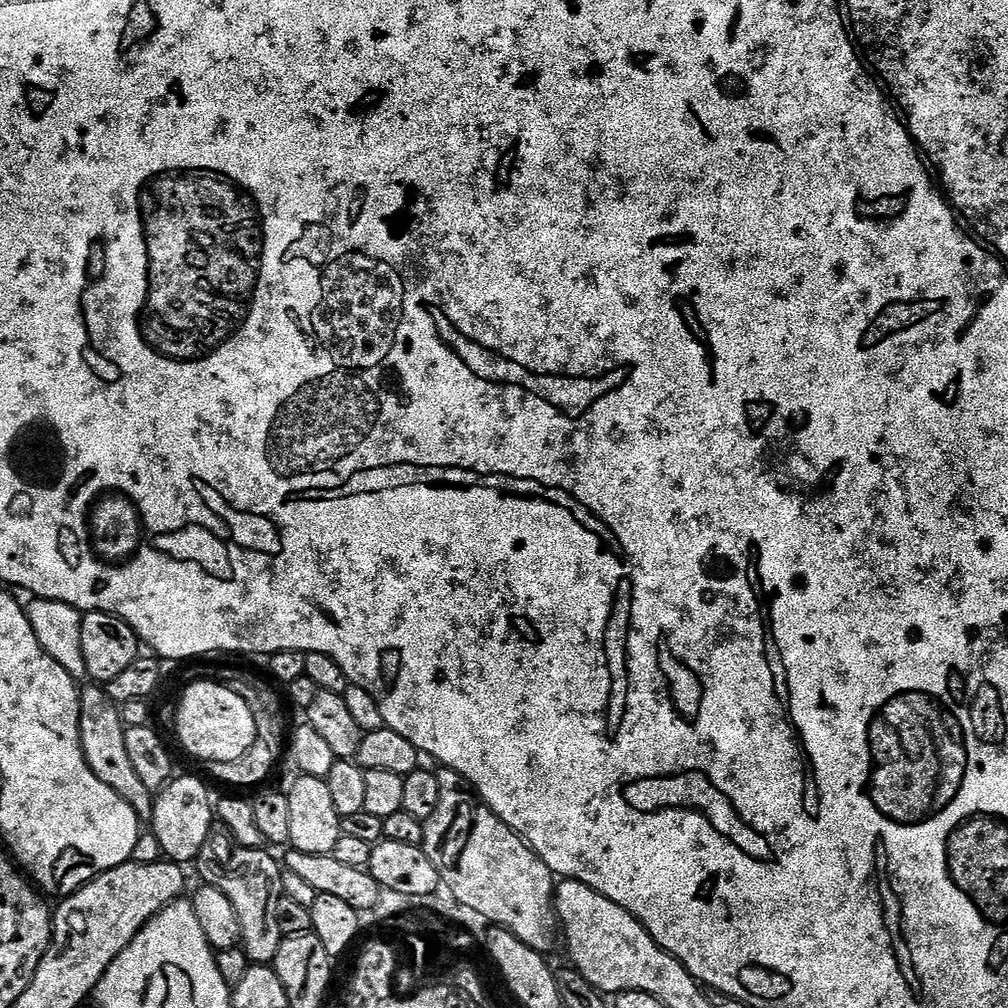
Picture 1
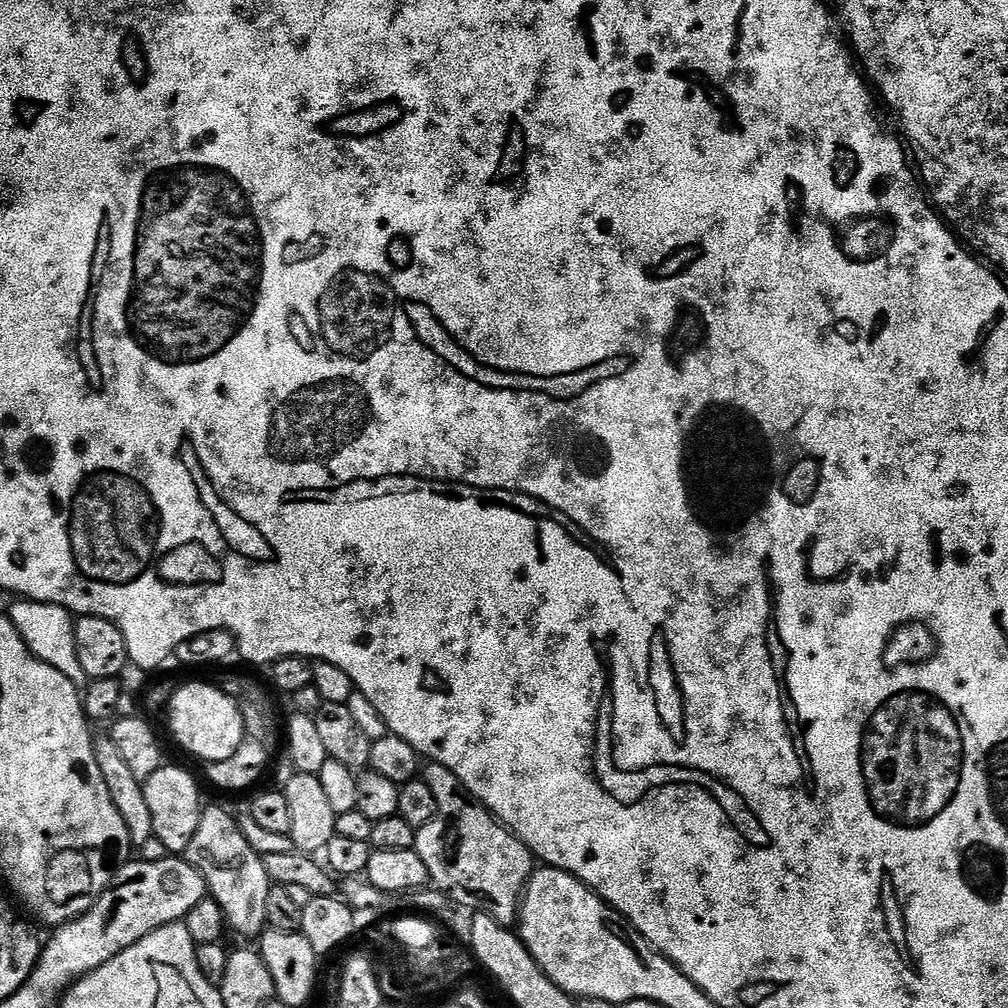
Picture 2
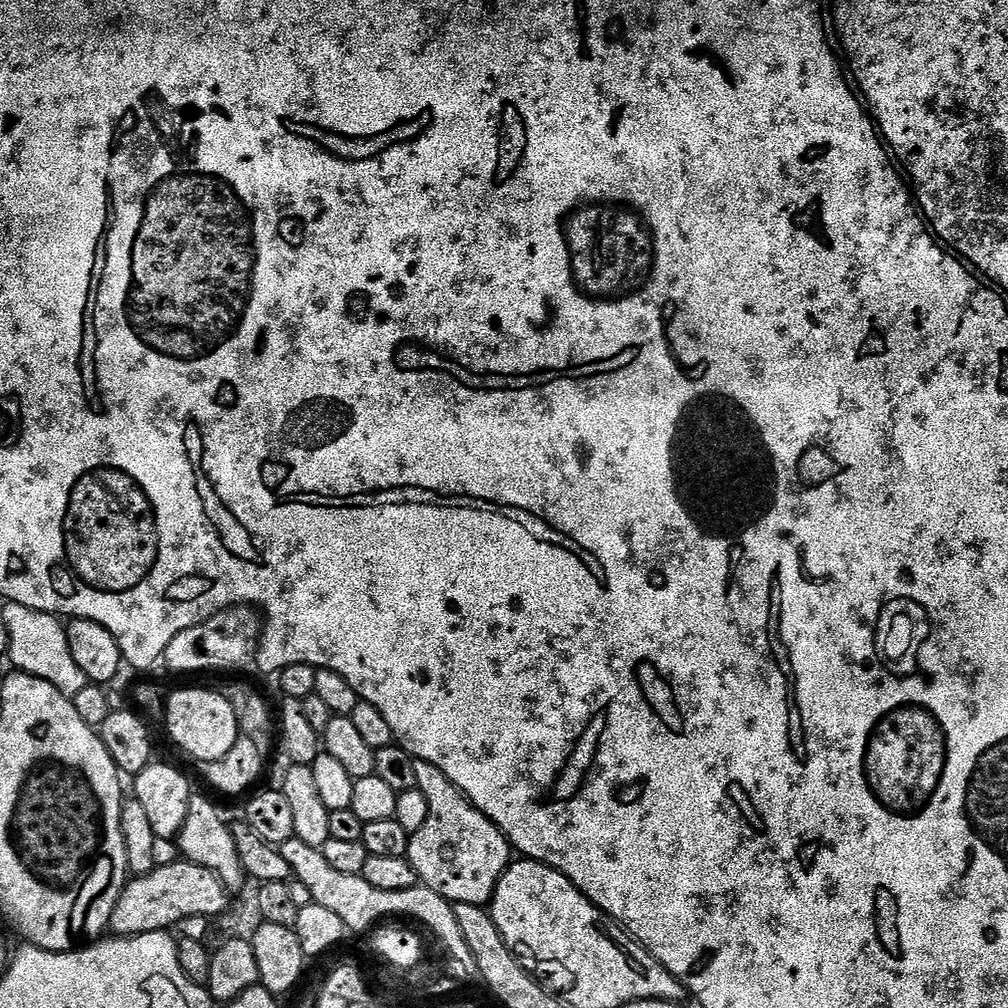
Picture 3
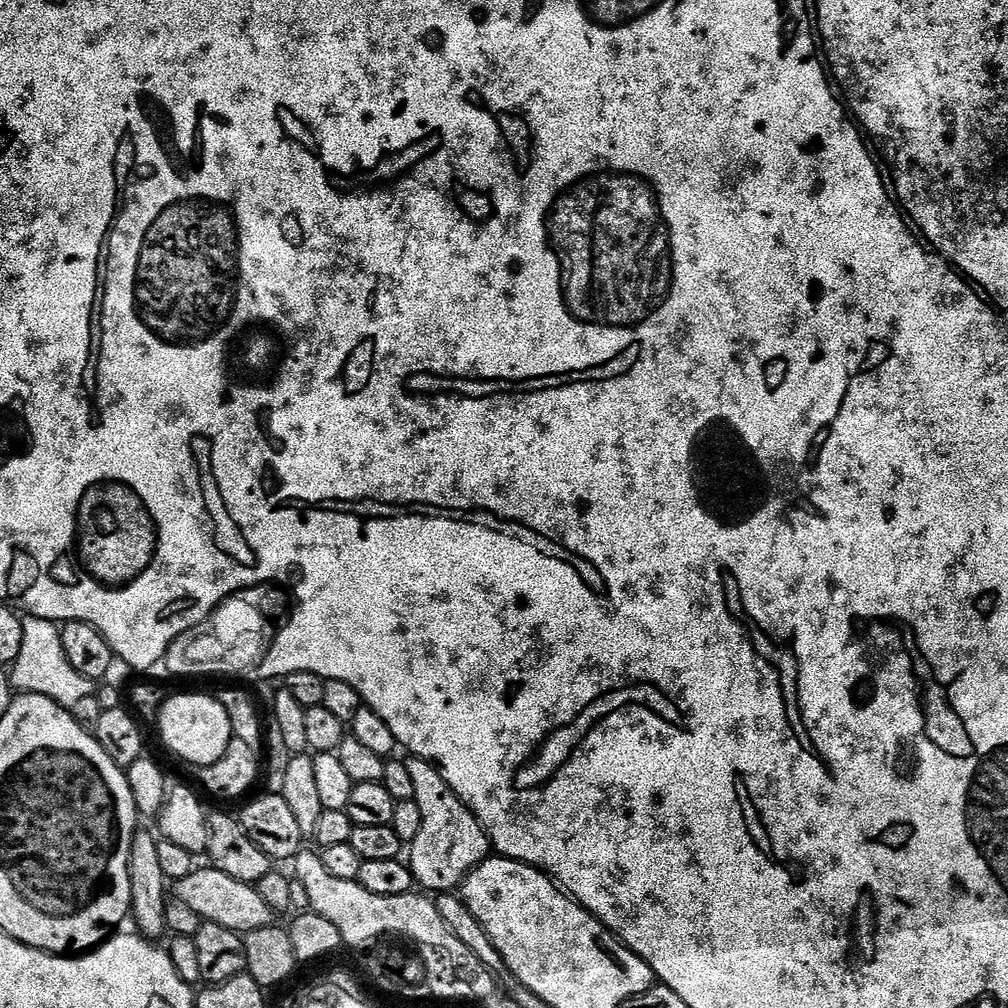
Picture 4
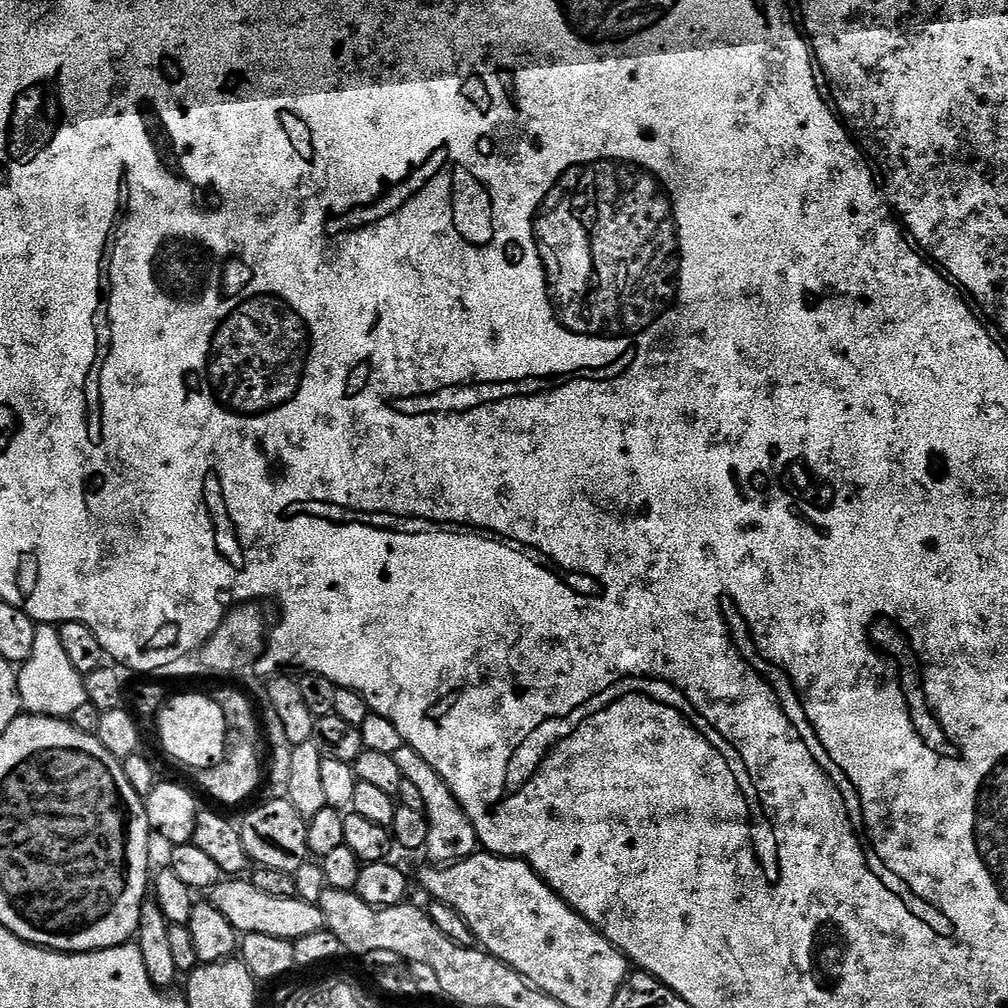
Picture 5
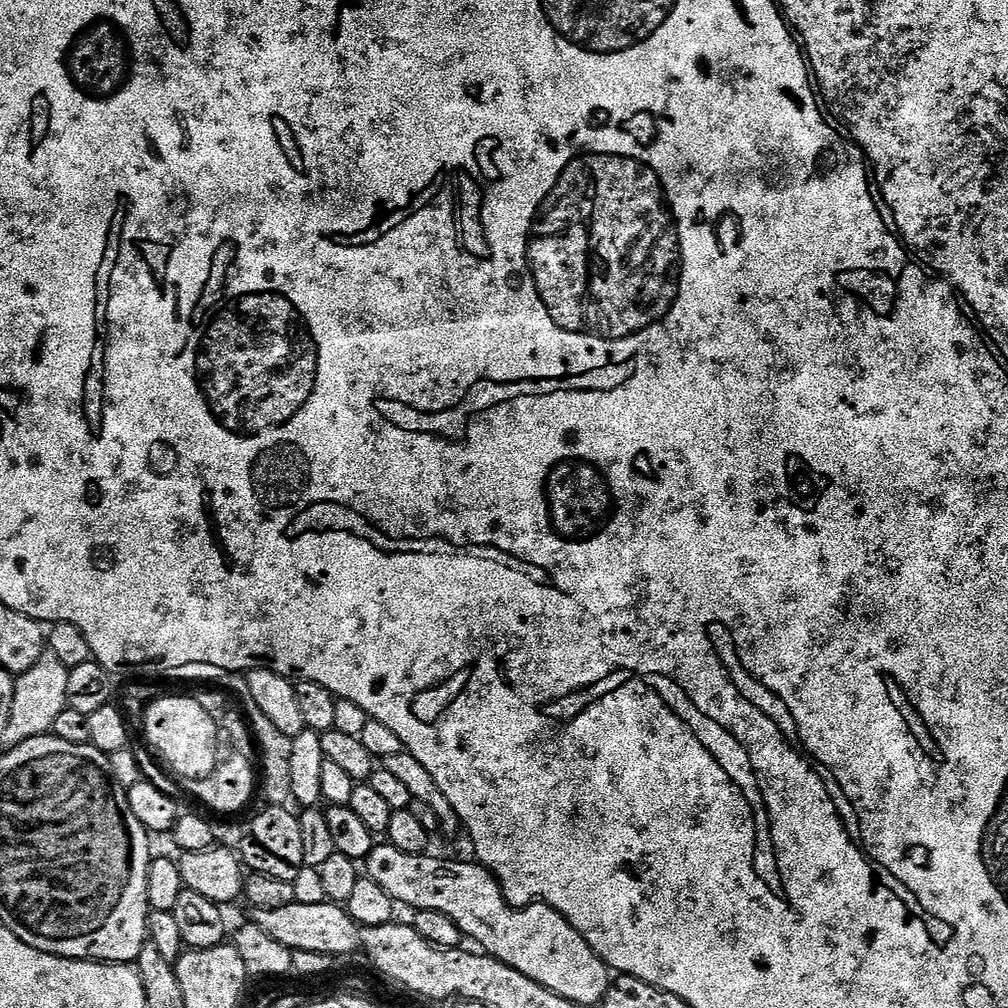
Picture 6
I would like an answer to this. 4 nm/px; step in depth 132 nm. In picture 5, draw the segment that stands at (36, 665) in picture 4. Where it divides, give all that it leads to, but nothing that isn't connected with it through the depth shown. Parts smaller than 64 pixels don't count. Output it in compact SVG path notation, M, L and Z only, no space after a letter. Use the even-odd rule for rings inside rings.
M42 624L34 634L34 650L30 658L19 665L16 678L20 706L25 713L34 716L55 716L70 718L78 706L88 703L84 677L70 666L70 657L62 646L59 627Z

